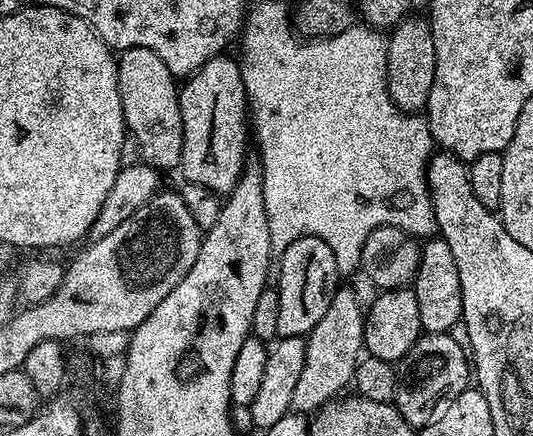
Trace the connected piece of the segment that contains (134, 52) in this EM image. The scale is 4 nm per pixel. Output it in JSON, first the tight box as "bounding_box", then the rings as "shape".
{"bounding_box":[116,46,182,171],"shape":[[[129,46],[123,51],[124,55],[119,55],[116,63],[118,72],[118,92],[122,100],[122,112],[124,113],[124,125],[127,133],[136,137],[136,142],[140,145],[140,154],[145,163],[155,166],[157,171],[175,171],[180,164],[182,156],[182,108],[180,107],[180,92],[178,89],[178,79],[162,64],[159,56],[154,56],[150,48],[141,46]]]}

